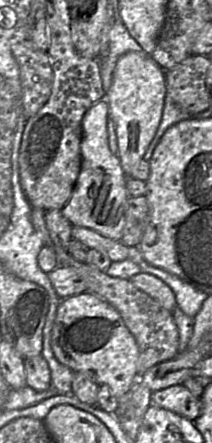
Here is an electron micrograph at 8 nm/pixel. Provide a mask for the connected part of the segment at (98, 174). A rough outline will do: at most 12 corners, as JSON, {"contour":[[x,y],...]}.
{"contour":[[108,103],[83,116],[80,172],[61,213],[121,241],[129,195]]}

